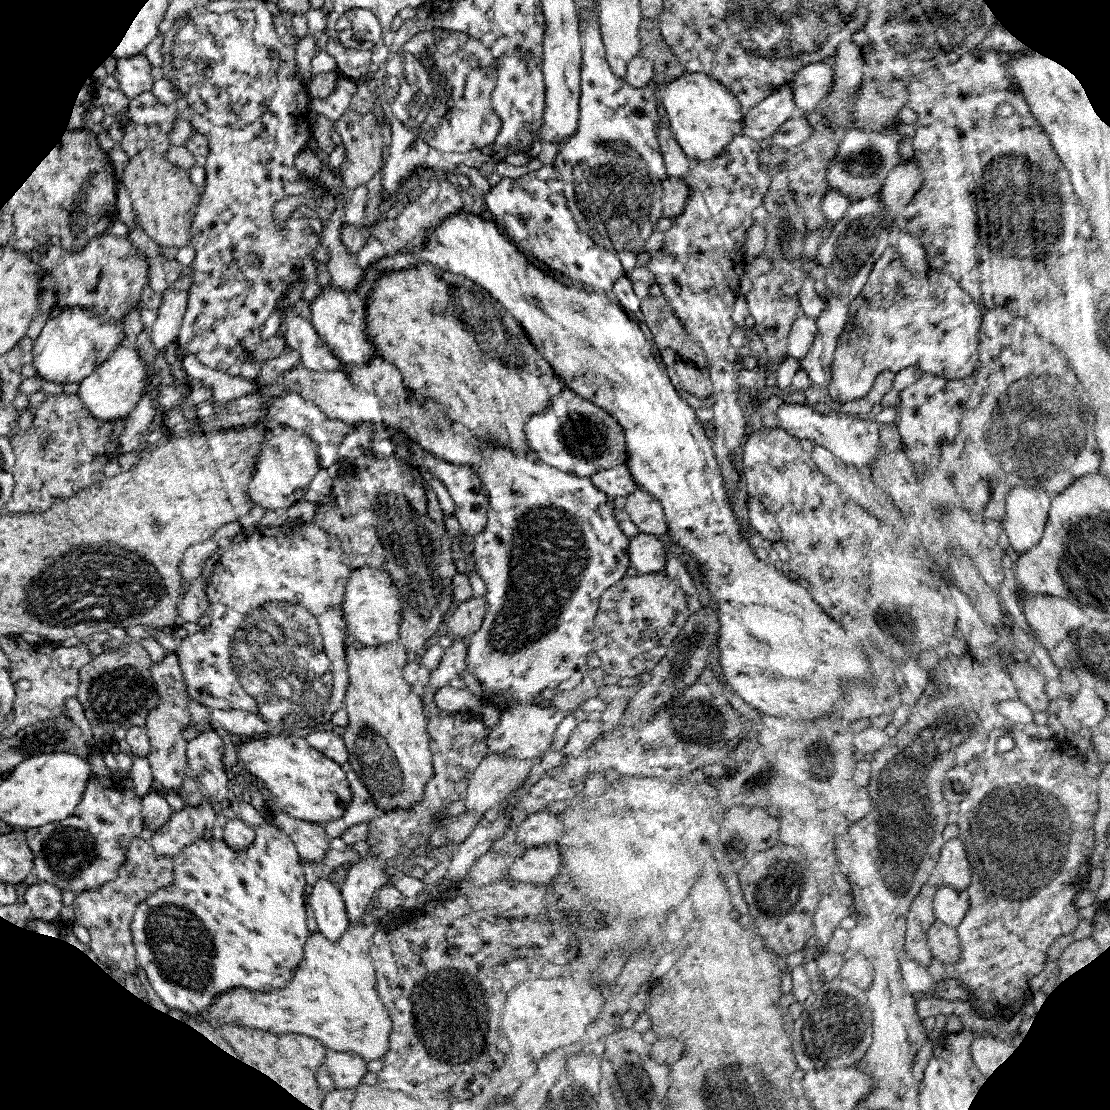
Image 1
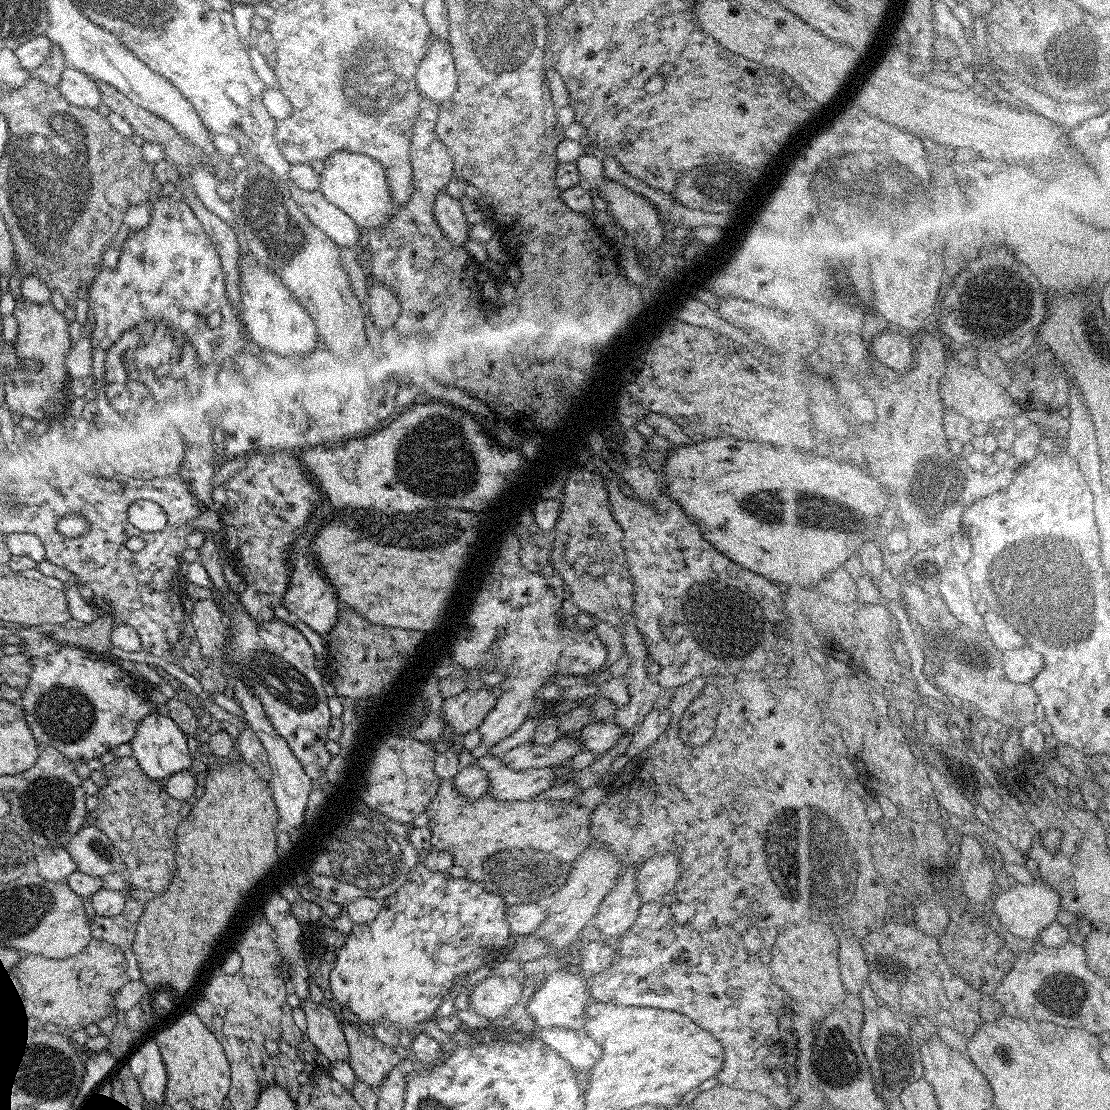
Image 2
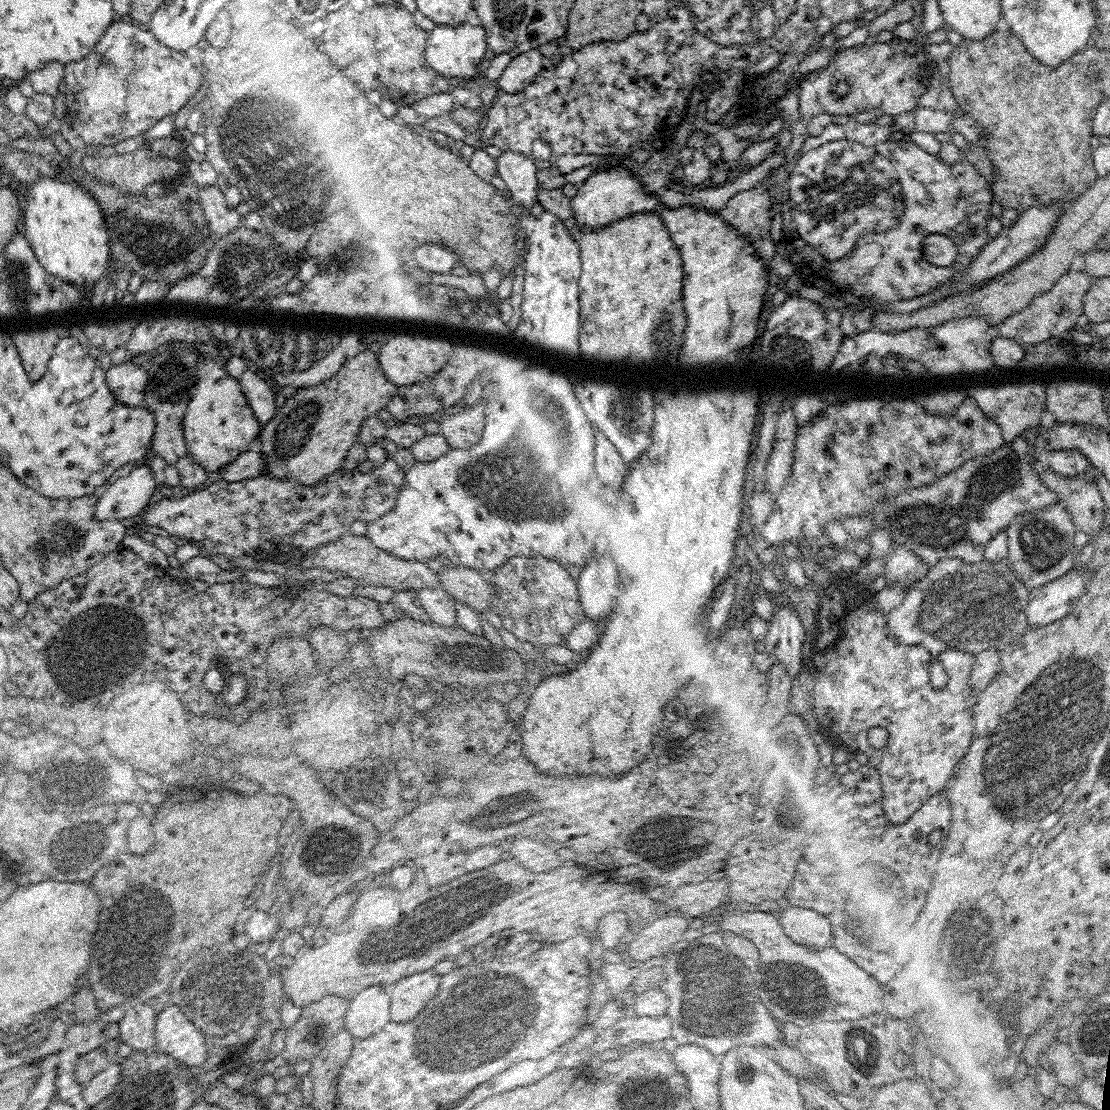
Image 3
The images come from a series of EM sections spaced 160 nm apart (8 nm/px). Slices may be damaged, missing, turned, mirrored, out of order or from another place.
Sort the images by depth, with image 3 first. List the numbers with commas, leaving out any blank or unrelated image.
3, 1, 2

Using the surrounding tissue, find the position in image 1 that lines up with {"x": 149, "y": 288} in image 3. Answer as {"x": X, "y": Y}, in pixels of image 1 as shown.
{"x": 132, "y": 729}

